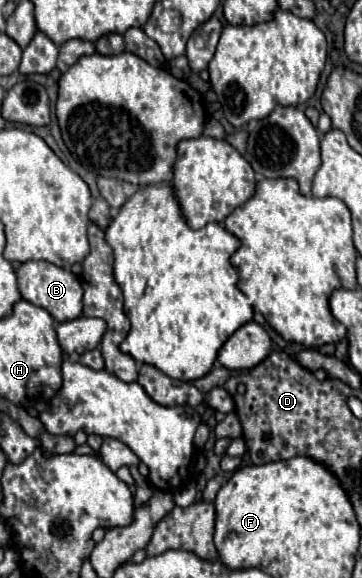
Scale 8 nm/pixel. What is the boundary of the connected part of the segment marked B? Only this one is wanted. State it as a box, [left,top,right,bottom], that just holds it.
[17,261,83,323]

